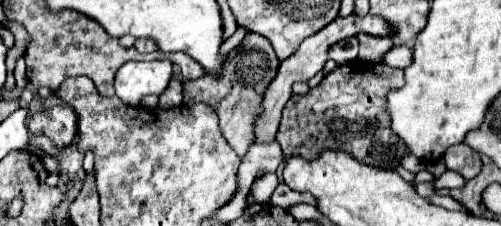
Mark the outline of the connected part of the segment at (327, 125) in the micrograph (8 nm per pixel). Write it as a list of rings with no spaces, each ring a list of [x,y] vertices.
[[[353,61],[349,65],[337,67],[335,71],[325,75],[317,87],[309,89],[307,95],[291,95],[291,99],[287,101],[287,105],[283,109],[283,117],[281,117],[281,127],[277,131],[277,141],[283,149],[283,155],[285,157],[299,155],[299,153],[311,155],[311,151],[321,151],[321,147],[327,147],[327,149],[347,151],[361,163],[367,163],[373,167],[395,169],[399,165],[399,159],[409,151],[407,151],[407,147],[403,147],[403,143],[399,143],[399,139],[395,139],[395,135],[391,135],[383,99],[385,99],[387,91],[401,87],[401,85],[403,85],[403,71],[395,69],[395,67],[387,67],[383,63]]]

